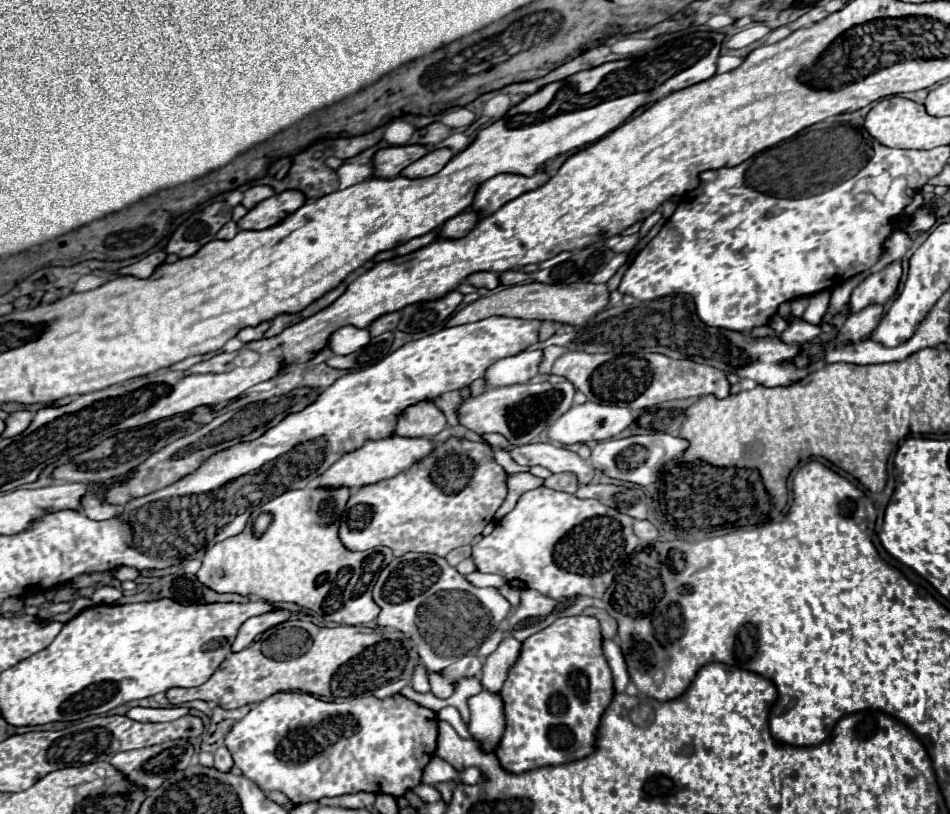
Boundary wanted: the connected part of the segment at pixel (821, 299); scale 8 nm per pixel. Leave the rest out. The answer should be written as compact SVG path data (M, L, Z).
M823 290L823 292L817 292L817 294L809 296L809 306L807 306L805 314L803 314L803 320L809 322L809 324L819 324L823 314L827 312L829 296L831 296L829 290Z

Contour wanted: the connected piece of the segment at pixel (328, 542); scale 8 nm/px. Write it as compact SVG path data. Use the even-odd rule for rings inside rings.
M311 486L303 490L289 490L269 500L265 506L259 506L251 514L241 534L217 542L205 552L201 570L197 572L197 580L215 592L235 592L241 596L255 594L261 600L269 600L269 602L295 602L303 608L321 614L325 620L337 624L359 626L377 620L381 608L371 598L373 582L377 580L377 570L369 570L367 564L367 558L373 554L373 550L351 552L339 540L339 522L349 496L351 496L351 488L347 486L341 488ZM259 512L271 514L271 524L265 528L263 534L257 536L253 532L253 520Z

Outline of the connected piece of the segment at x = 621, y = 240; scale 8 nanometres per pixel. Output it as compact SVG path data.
M629 234L629 236L611 236L605 240L605 246L611 248L613 252L629 252L639 240L639 234Z

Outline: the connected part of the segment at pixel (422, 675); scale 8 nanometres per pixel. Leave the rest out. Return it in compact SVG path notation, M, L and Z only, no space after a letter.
M417 666L415 668L415 674L413 674L413 680L411 680L413 688L417 692L429 692L429 680L427 680L427 670L423 666Z

